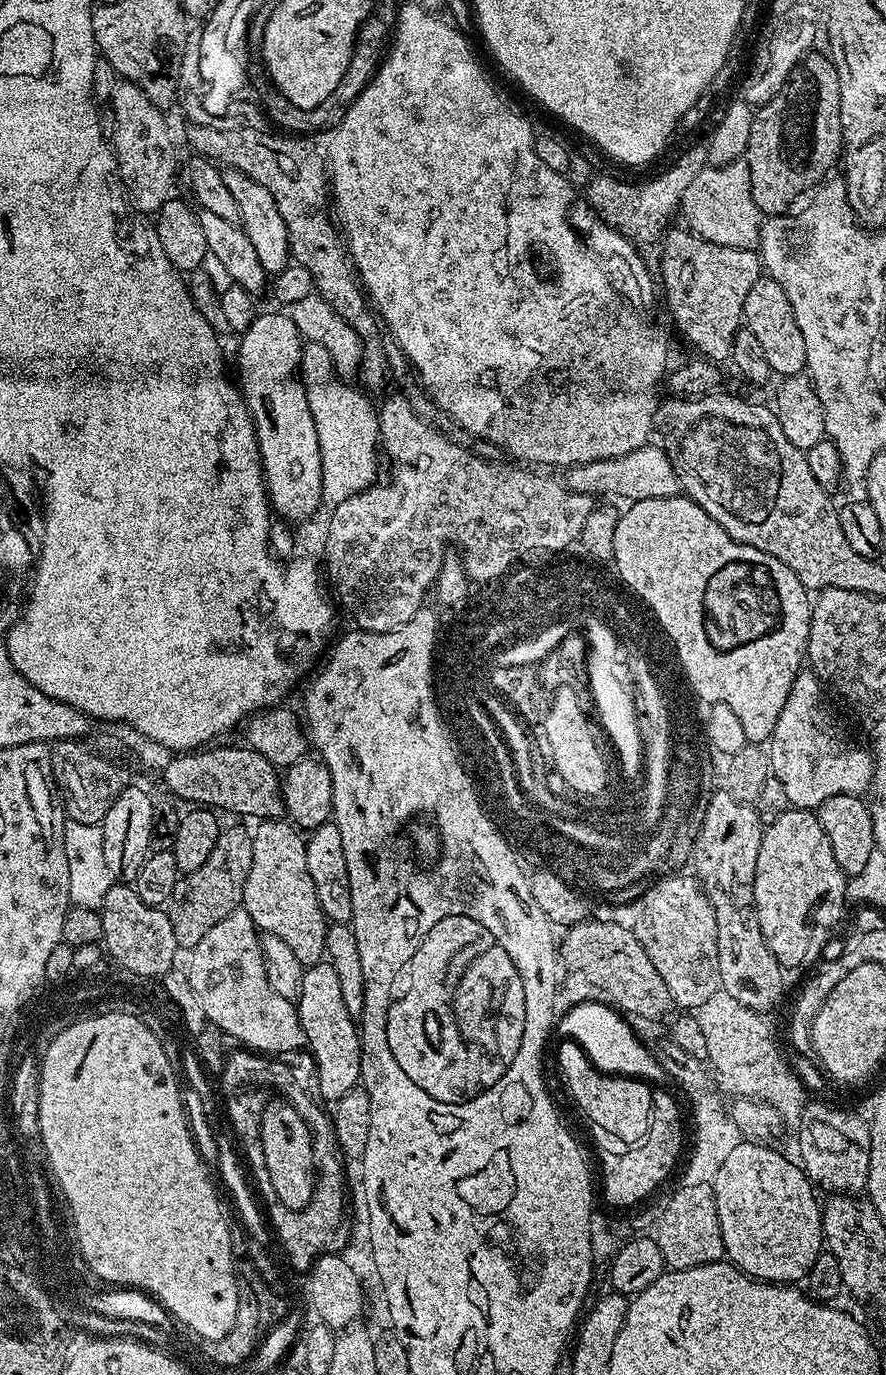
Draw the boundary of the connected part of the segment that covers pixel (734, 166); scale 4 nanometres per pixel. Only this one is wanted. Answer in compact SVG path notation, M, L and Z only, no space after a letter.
M747 161L715 165L699 173L696 182L684 192L681 211L692 224L693 233L715 245L730 246L732 249L755 249L759 245L762 213L753 200Z

